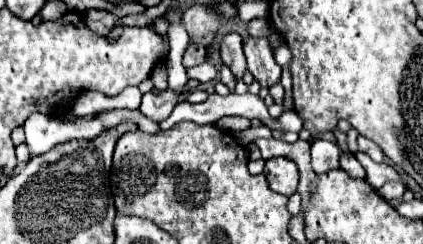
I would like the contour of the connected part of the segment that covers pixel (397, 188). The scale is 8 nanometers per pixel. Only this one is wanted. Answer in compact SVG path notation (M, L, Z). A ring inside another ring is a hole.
M387 182L387 184L379 190L379 194L381 194L385 200L393 200L393 198L401 198L405 190L407 190L407 188L405 188L405 184L401 184L401 182Z

